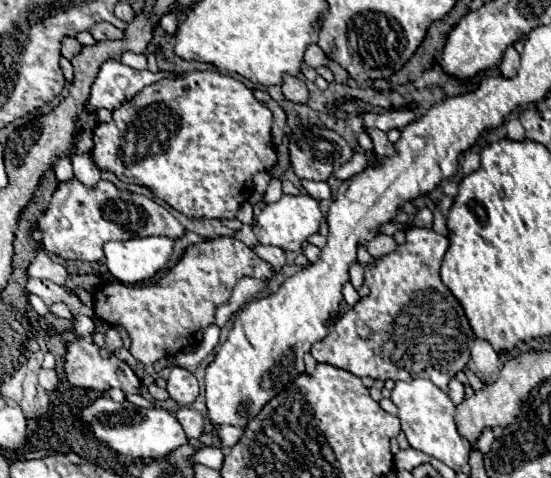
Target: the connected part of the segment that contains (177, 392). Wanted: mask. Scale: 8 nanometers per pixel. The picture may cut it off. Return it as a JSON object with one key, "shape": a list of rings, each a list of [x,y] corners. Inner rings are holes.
{"shape":[[[175,366],[171,368],[171,374],[167,378],[167,392],[177,404],[191,406],[199,396],[197,378],[189,370]]]}

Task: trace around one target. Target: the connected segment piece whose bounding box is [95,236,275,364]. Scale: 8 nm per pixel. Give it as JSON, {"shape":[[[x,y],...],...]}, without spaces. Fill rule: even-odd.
{"shape":[[[219,236],[185,248],[177,264],[165,272],[157,283],[146,286],[105,284],[95,292],[95,312],[109,324],[119,324],[131,338],[131,354],[143,364],[155,364],[165,356],[175,356],[185,346],[197,346],[203,330],[213,324],[217,306],[231,298],[231,286],[243,276],[269,280],[273,266],[255,256],[241,240]]]}

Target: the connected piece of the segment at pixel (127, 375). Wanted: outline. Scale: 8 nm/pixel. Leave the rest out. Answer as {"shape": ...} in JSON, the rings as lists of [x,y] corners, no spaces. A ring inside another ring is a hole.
{"shape":[[[75,338],[73,342],[67,344],[67,352],[63,356],[63,370],[65,370],[67,382],[77,388],[107,392],[111,386],[119,386],[125,394],[141,394],[141,380],[125,362],[121,362],[115,354],[111,354],[109,358],[103,358],[99,352],[99,346],[83,338]]]}

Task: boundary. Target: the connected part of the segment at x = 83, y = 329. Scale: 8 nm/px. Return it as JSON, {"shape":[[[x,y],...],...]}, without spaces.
{"shape":[[[77,314],[77,316],[73,318],[73,322],[75,322],[75,326],[73,326],[73,328],[75,328],[75,332],[77,332],[79,336],[87,338],[87,336],[91,336],[91,334],[93,334],[93,320],[91,320],[91,318]]]}

